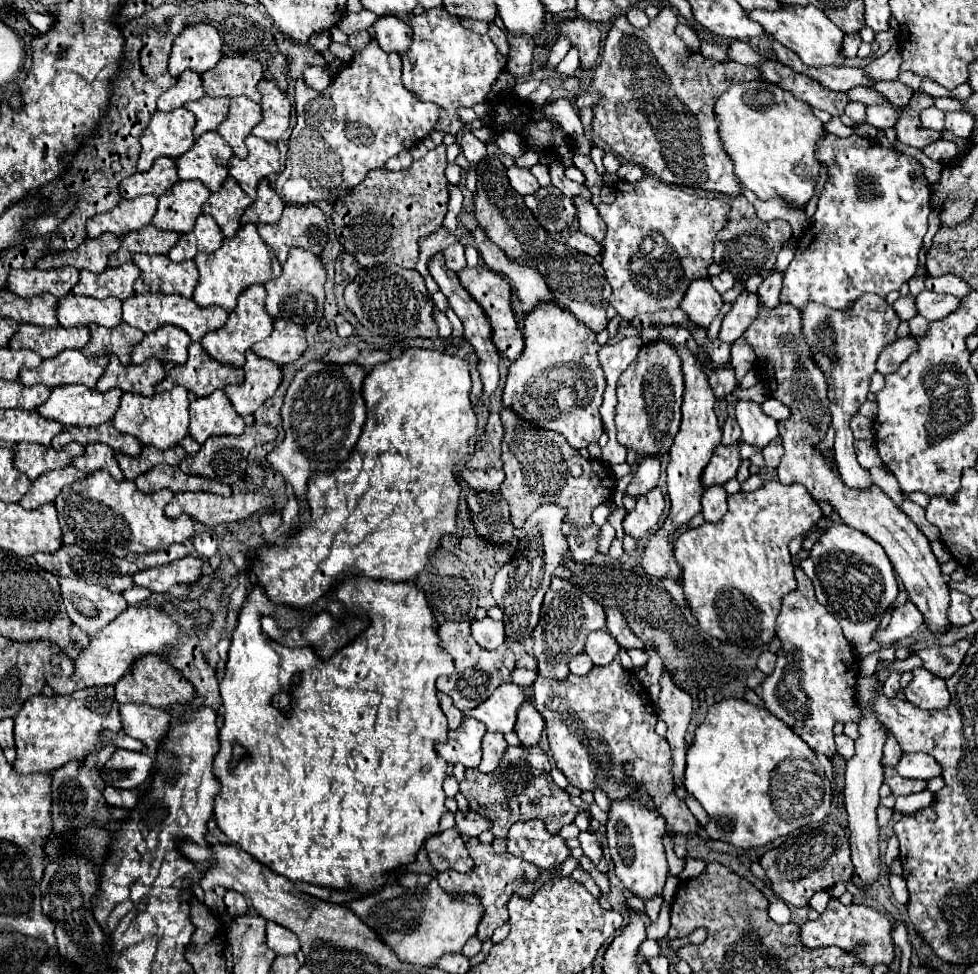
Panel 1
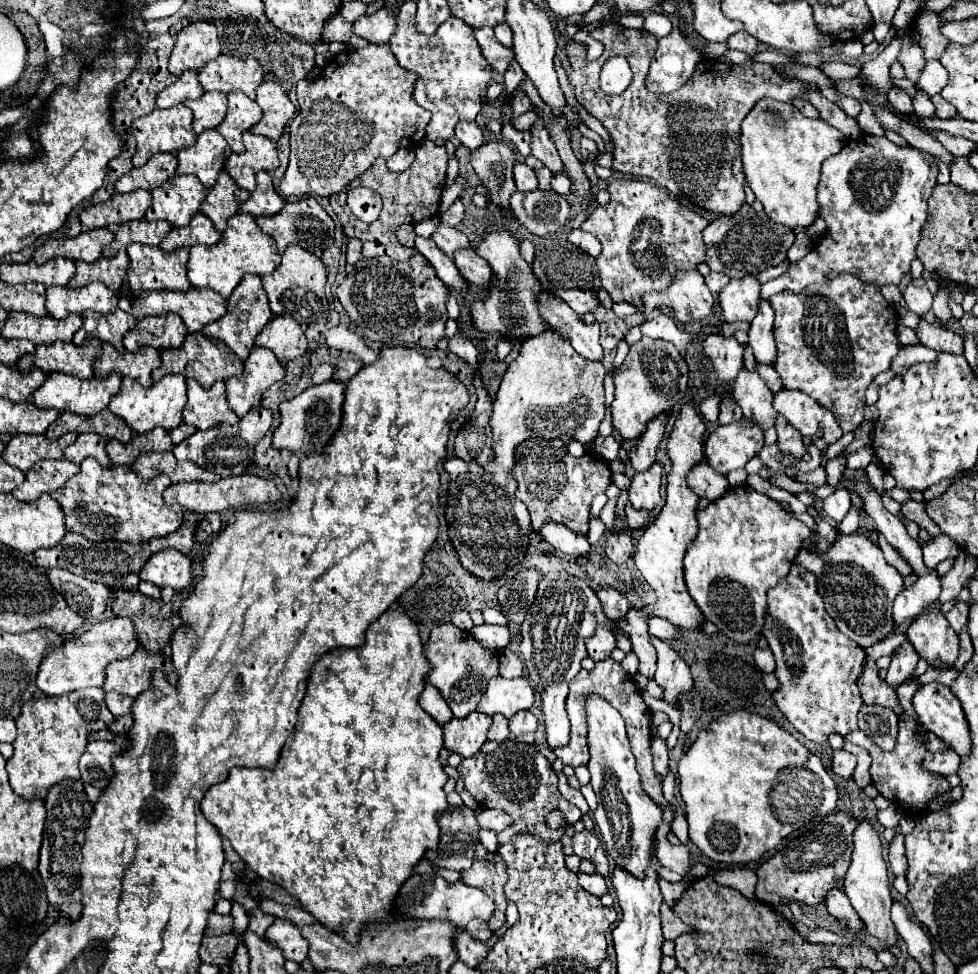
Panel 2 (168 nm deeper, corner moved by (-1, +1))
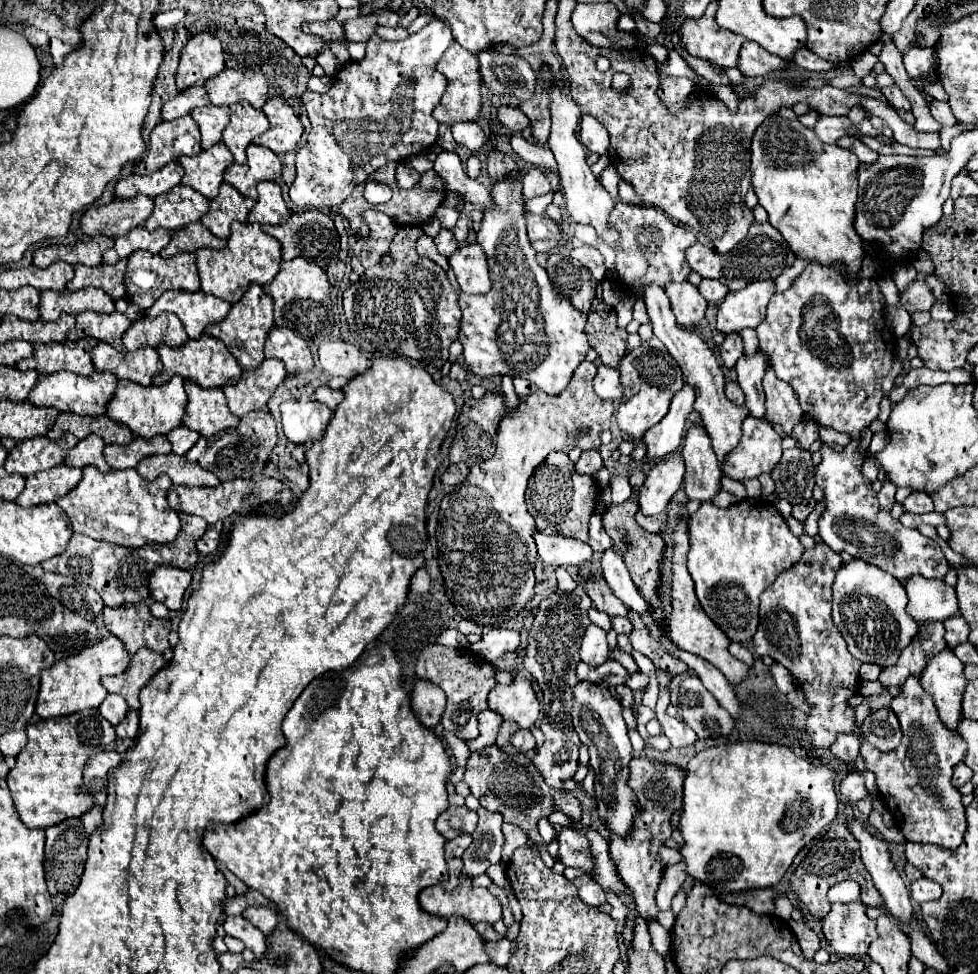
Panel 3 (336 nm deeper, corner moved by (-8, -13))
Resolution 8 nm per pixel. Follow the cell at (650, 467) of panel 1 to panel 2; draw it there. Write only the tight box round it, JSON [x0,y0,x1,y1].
[628,413,668,471]

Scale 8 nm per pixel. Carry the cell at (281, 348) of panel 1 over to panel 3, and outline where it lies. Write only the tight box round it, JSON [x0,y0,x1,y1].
[265,327,313,373]

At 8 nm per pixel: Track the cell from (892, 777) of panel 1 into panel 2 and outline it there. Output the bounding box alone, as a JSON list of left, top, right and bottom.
[844,681,952,813]

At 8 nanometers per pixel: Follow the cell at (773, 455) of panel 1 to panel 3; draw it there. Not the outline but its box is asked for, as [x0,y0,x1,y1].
[791,421,819,449]

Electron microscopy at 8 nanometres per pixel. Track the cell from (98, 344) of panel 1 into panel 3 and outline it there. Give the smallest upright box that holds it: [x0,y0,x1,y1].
[69,311,131,353]

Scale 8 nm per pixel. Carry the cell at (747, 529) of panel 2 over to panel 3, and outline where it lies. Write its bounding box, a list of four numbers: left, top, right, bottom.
[687,499,801,645]

